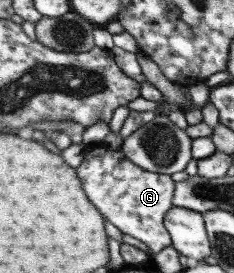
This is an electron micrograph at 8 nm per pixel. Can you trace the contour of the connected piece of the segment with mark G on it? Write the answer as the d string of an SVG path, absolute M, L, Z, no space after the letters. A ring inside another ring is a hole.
M102 144L87 146L76 175L82 181L84 195L98 213L122 234L141 241L150 255L170 246L170 238L162 225L164 214L172 207L173 181L168 175L144 171L125 159L122 152L111 151Z

